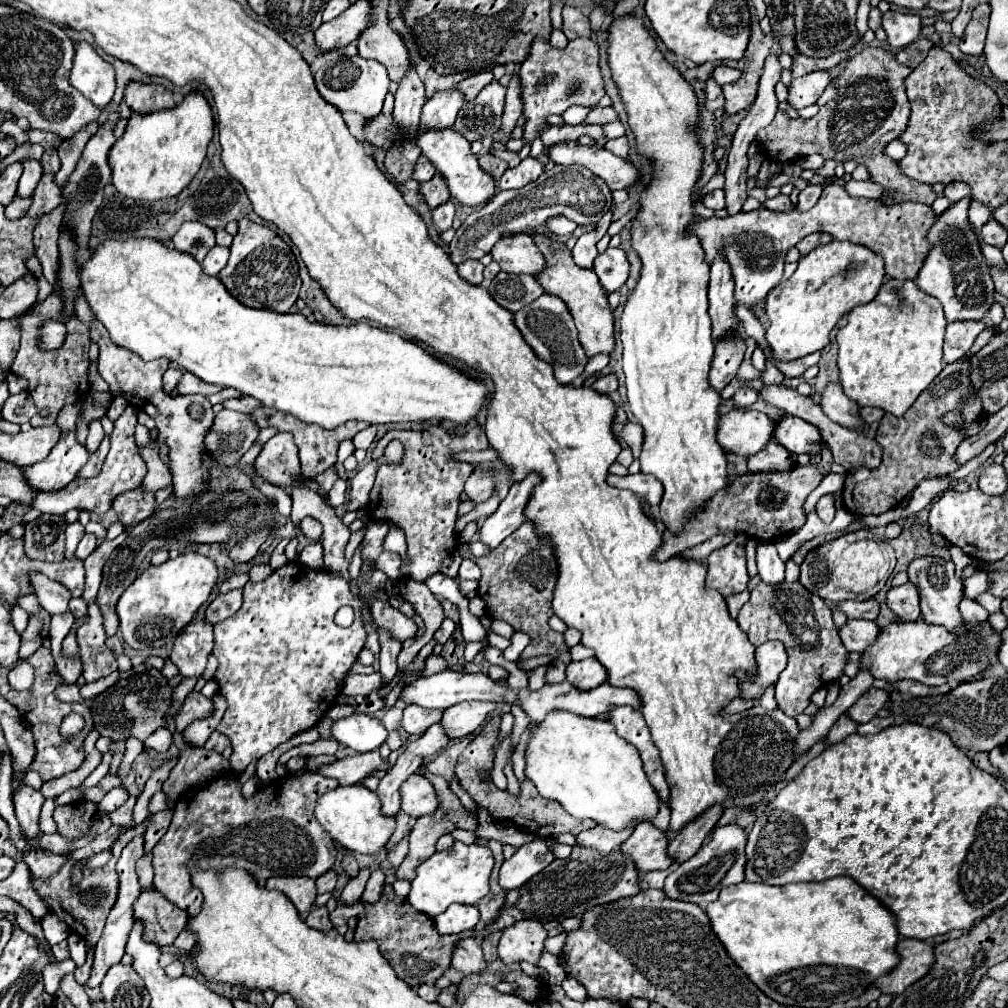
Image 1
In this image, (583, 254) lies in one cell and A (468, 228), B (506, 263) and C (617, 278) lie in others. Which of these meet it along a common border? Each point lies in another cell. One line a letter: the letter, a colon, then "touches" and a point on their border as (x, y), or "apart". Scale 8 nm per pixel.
A: touches (602, 216)
B: apart
C: touches (594, 260)

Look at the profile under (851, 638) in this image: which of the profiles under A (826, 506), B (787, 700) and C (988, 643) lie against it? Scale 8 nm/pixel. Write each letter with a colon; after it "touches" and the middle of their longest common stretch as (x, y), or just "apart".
A: apart
B: touches (842, 641)
C: touches (872, 642)

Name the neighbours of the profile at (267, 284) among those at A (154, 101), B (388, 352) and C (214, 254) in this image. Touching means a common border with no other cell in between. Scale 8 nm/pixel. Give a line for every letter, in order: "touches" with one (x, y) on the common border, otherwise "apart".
A: apart
B: touches (247, 305)
C: touches (226, 262)

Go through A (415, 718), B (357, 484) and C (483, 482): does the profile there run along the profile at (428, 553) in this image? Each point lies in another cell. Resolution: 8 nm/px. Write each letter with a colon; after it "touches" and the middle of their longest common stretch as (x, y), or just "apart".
A: apart
B: touches (373, 485)
C: touches (467, 479)

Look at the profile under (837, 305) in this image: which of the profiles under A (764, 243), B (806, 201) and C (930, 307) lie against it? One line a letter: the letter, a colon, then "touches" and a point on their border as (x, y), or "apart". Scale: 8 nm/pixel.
A: touches (869, 248)
B: apart
C: touches (870, 300)

